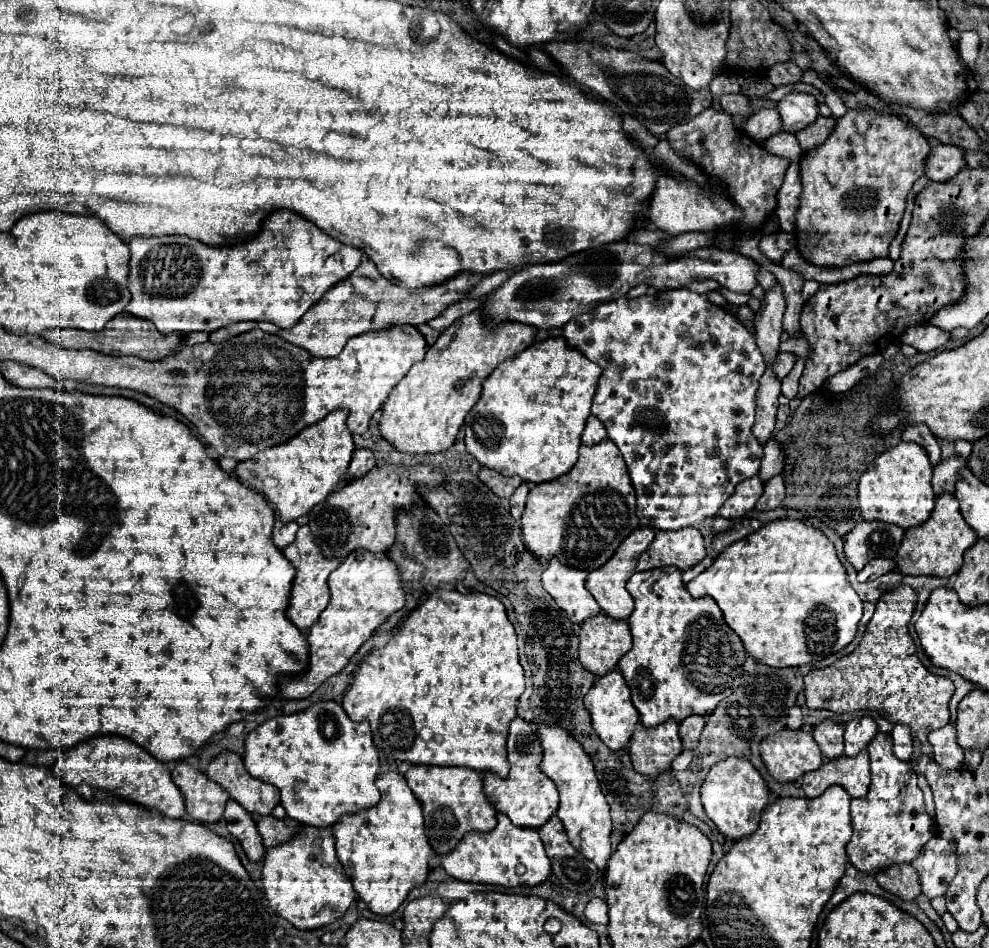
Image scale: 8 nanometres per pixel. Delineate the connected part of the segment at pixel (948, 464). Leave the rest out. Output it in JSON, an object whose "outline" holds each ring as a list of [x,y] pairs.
{"outline":[[[957,454],[941,460],[935,470],[933,470],[933,490],[939,496],[941,492],[955,492],[955,480],[957,480],[957,472],[959,468],[965,466],[965,460],[959,458]]]}

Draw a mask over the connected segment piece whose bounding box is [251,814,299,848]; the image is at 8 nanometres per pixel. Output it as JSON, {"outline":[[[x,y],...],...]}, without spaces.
{"outline":[[[251,814],[255,824],[257,824],[257,830],[263,838],[263,844],[269,848],[269,846],[277,846],[277,844],[283,844],[285,840],[289,840],[293,836],[293,832],[297,832],[297,822],[291,820],[291,818],[275,818],[275,816],[255,816]]]}

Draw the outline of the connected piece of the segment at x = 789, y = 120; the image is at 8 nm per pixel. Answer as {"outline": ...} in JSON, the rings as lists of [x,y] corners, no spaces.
{"outline":[[[789,94],[783,100],[779,100],[777,110],[783,120],[783,130],[793,134],[805,130],[819,118],[817,100],[809,94]]]}

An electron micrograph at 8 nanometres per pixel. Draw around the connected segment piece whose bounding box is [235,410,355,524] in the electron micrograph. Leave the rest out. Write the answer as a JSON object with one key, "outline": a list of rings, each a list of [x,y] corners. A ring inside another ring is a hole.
{"outline":[[[333,410],[321,422],[307,426],[307,430],[299,432],[285,444],[277,444],[255,454],[251,460],[239,462],[235,470],[239,480],[245,486],[261,492],[279,512],[283,524],[305,516],[315,504],[323,502],[347,474],[355,444],[345,426],[345,418],[347,410]]]}

